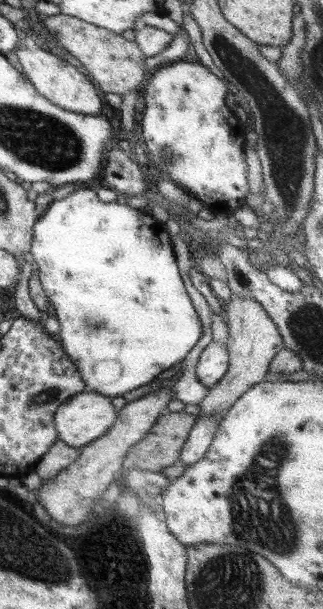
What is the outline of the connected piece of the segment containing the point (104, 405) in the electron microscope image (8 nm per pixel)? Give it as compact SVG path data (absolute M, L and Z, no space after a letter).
M86 390L71 396L65 403L60 404L53 416L57 430L57 438L68 446L82 448L93 440L99 439L117 419L117 412L110 397Z

